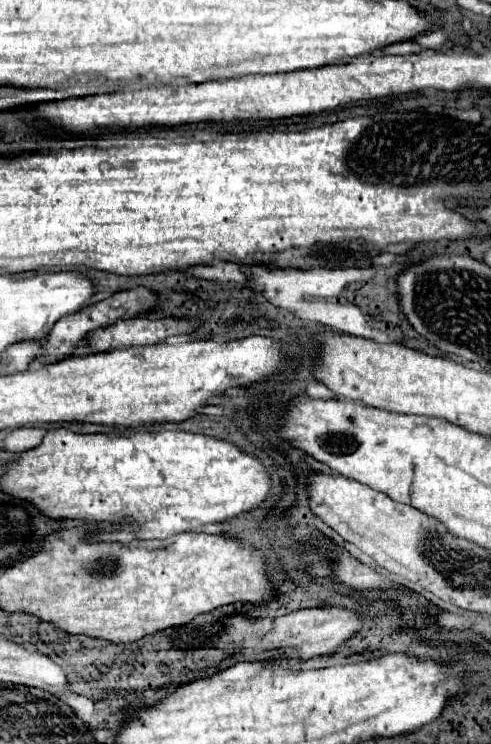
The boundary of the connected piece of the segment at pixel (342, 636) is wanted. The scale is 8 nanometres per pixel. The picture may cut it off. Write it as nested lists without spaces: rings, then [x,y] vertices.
[[[310,608],[310,610],[298,610],[288,616],[280,618],[256,618],[248,620],[242,616],[224,618],[222,628],[218,632],[216,648],[222,650],[278,650],[278,648],[294,648],[298,650],[298,656],[302,660],[308,660],[312,656],[330,654],[338,646],[342,646],[348,638],[352,638],[364,624],[364,620],[348,612],[344,608]]]

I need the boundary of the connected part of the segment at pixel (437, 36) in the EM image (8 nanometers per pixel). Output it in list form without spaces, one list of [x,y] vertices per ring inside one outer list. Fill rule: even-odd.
[[[437,29],[427,34],[419,35],[415,41],[423,48],[437,50],[444,45],[448,39],[442,29]]]

